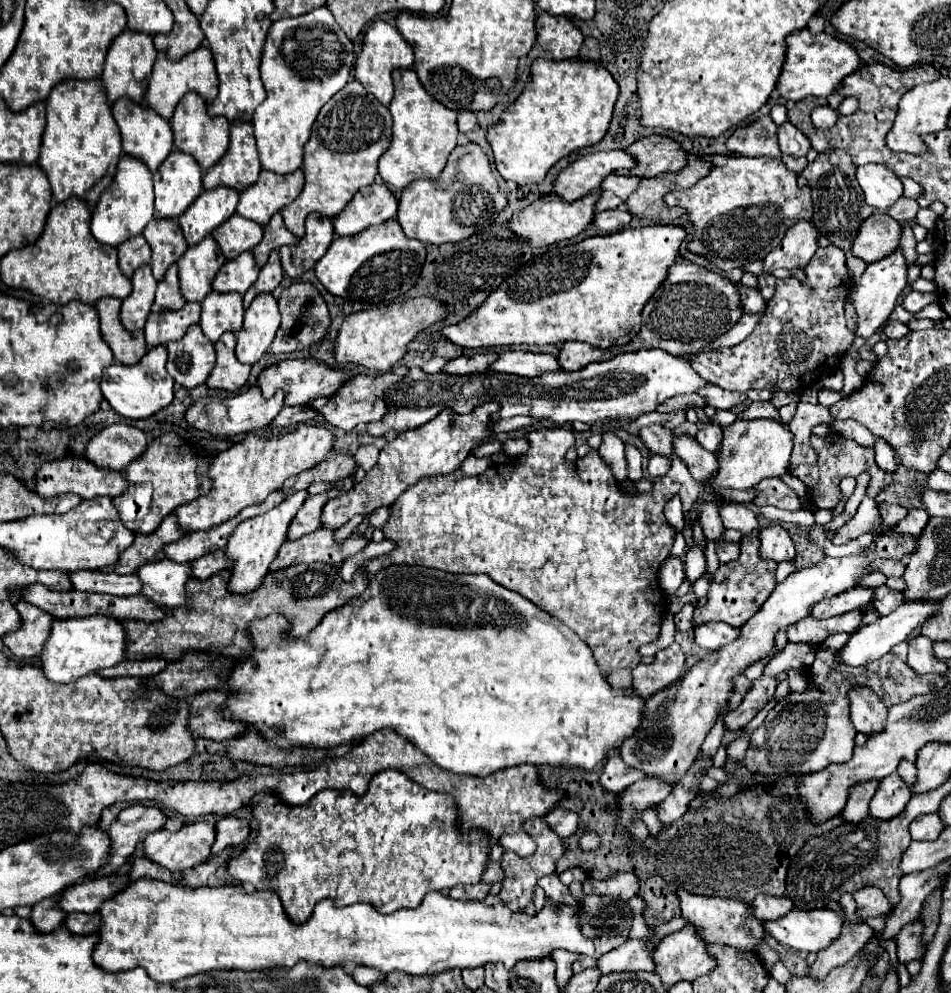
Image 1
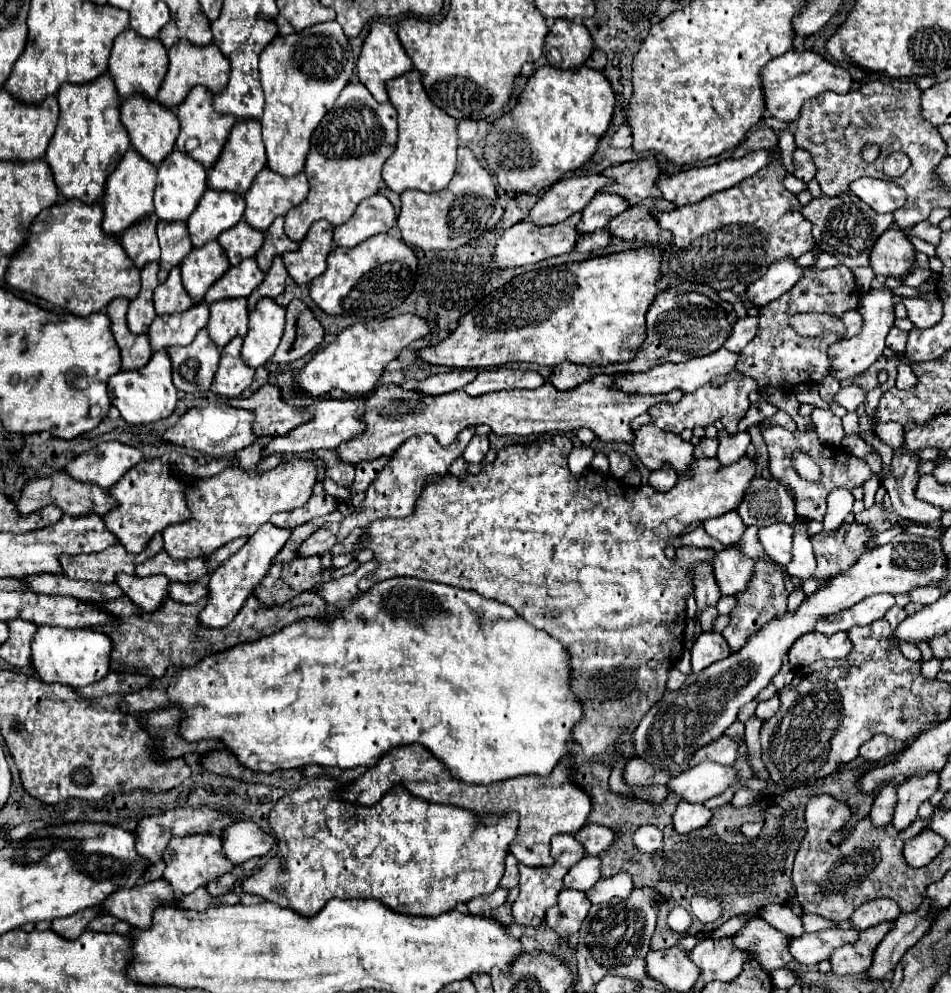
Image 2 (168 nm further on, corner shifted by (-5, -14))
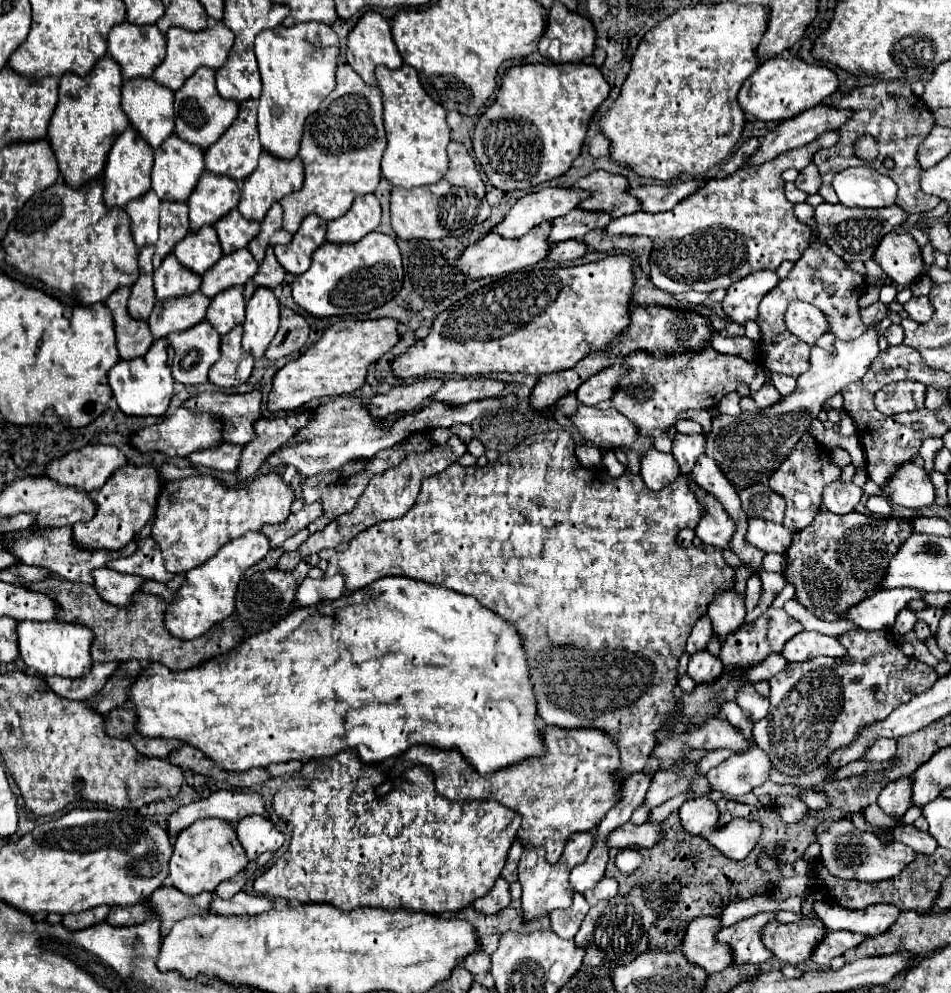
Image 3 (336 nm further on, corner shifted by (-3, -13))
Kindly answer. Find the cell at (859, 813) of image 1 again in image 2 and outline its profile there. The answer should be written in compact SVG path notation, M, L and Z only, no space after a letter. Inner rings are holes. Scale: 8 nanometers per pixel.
M894 783L892 785L884 785L882 791L880 791L880 795L874 799L874 805L872 805L872 811L870 811L870 819L878 827L892 823L894 807L896 807L896 801L898 801L896 787L898 785L894 785Z

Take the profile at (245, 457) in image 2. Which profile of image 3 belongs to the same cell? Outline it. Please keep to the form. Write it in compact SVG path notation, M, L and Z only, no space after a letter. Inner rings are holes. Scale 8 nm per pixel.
M222 444L218 448L212 450L198 450L192 452L188 456L188 460L196 466L208 466L208 468L216 468L222 472L236 472L238 462L240 462L240 454L242 454L242 446L230 446L230 444Z

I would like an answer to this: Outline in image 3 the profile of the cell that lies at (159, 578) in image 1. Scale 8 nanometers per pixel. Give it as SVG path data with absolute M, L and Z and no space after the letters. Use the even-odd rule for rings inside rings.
M110 568L94 570L94 586L102 598L114 606L128 606L132 596L142 588L146 578L122 574Z

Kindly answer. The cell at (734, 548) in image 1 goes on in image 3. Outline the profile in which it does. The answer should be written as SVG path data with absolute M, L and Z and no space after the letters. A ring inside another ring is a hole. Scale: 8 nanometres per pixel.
M736 588L718 590L718 594L714 594L714 602L708 606L708 616L712 620L714 632L720 634L720 640L724 640L744 622L744 594L740 594Z

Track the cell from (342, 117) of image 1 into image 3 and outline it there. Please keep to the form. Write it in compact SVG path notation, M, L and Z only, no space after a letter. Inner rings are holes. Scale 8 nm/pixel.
M340 64L336 70L336 88L330 92L330 96L322 102L322 106L306 120L304 126L304 136L300 144L298 156L304 162L304 172L306 180L300 192L290 194L280 200L284 208L284 228L290 234L296 234L300 228L300 222L308 214L316 214L324 220L336 220L344 216L356 196L364 196L376 190L380 182L380 158L386 150L386 132L384 132L384 120L382 120L382 92L380 88L370 88L358 78L358 74L348 66Z

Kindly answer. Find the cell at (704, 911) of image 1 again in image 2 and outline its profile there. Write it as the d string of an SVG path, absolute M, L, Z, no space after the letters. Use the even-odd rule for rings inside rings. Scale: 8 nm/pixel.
M754 917L750 923L746 923L742 931L734 935L734 943L744 951L752 951L754 959L768 971L786 967L794 961L788 951L790 937L768 925L762 917Z

